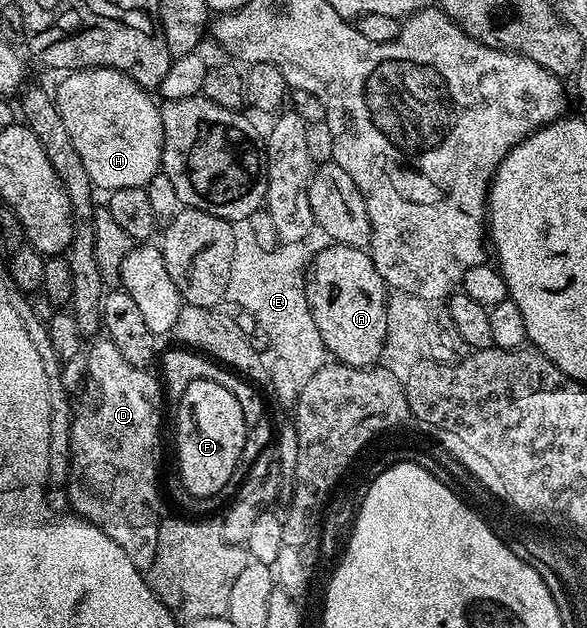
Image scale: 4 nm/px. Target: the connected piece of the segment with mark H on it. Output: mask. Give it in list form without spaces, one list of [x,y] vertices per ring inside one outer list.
[[[75,69],[63,77],[52,98],[92,185],[105,191],[145,187],[162,168],[164,127],[159,102],[115,69]]]

